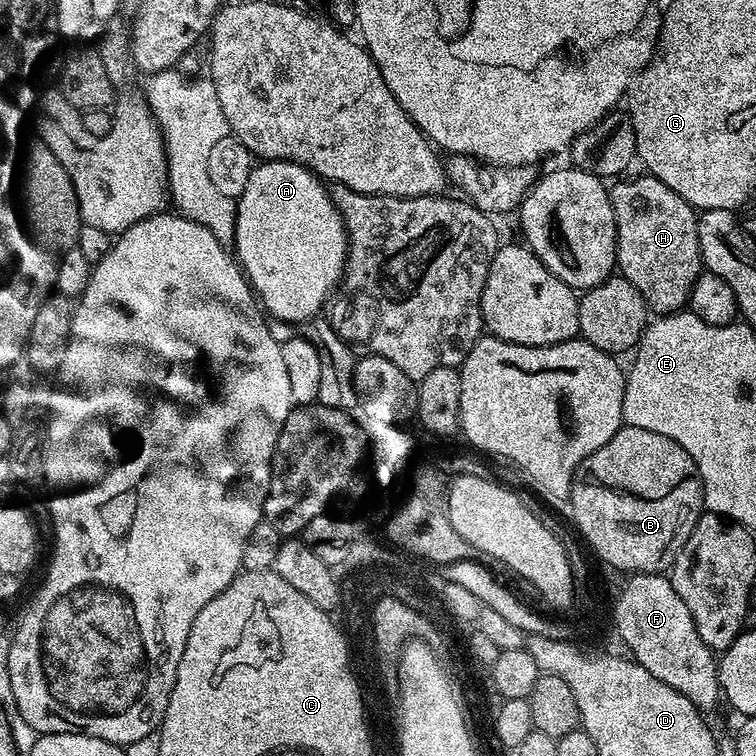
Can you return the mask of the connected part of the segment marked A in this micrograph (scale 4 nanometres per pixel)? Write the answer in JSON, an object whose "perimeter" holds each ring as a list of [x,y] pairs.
{"perimeter":[[[266,160],[257,163],[252,169],[246,186],[241,190],[236,200],[236,225],[234,226],[234,238],[231,243],[234,245],[234,256],[238,261],[240,269],[248,279],[248,285],[256,294],[256,299],[263,311],[273,320],[285,320],[295,326],[300,326],[303,320],[316,316],[329,303],[330,297],[339,289],[344,278],[344,263],[348,261],[348,232],[344,228],[344,220],[336,203],[332,200],[331,191],[326,187],[325,181],[321,180],[315,172],[306,166],[295,164],[292,160]]]}

